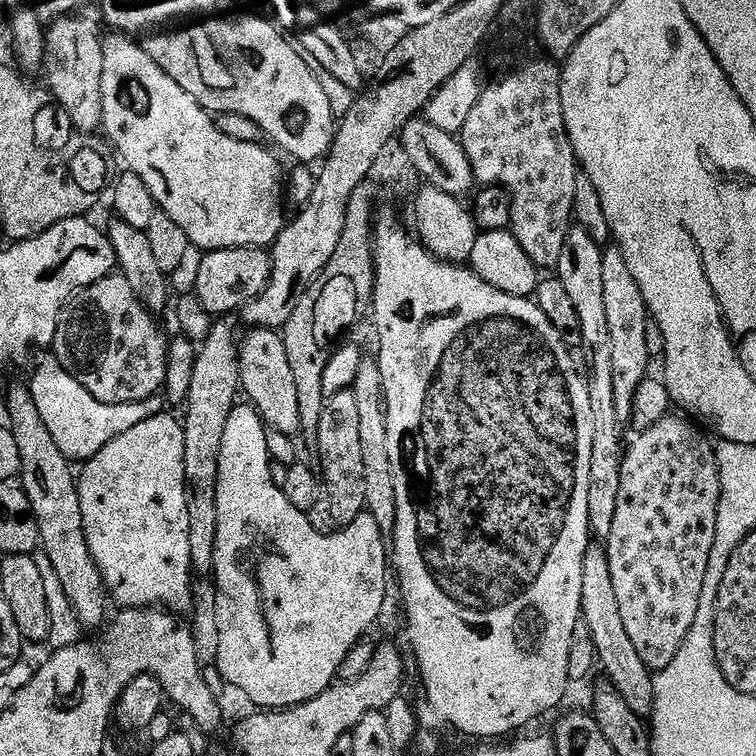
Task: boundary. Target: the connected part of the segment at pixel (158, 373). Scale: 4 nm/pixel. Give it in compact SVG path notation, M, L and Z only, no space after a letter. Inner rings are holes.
M104 276L79 293L70 311L61 319L54 358L98 402L143 404L151 401L151 396L167 382L170 343L169 337L164 337L152 320L155 320L153 315L140 305L124 276Z

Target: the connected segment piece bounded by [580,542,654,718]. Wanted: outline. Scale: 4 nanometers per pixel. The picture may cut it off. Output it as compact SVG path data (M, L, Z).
M600 542L589 543L586 550L586 558L582 564L582 606L580 607L582 623L586 630L590 630L590 638L594 638L596 647L596 659L599 667L604 668L607 679L622 694L622 702L634 710L642 718L651 717L654 710L654 673L651 668L642 662L638 649L634 647L634 642L630 642L630 634L626 634L626 625L622 623L622 610L618 610L618 598L614 591L614 578L610 578L610 562L605 545Z

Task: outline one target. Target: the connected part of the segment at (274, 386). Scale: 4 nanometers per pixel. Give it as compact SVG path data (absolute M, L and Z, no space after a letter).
M252 330L247 333L249 336L243 337L240 344L240 386L243 395L247 397L253 408L260 413L260 417L264 419L265 425L273 433L280 433L284 436L295 437L300 432L300 415L298 414L298 386L294 382L294 370L290 370L290 358L286 358L286 346L284 345L284 337L279 331L276 330Z

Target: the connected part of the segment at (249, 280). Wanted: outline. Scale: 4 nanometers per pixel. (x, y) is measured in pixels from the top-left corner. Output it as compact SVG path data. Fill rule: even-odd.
M227 248L204 252L194 295L212 318L239 313L266 290L272 278L272 257L263 248Z

